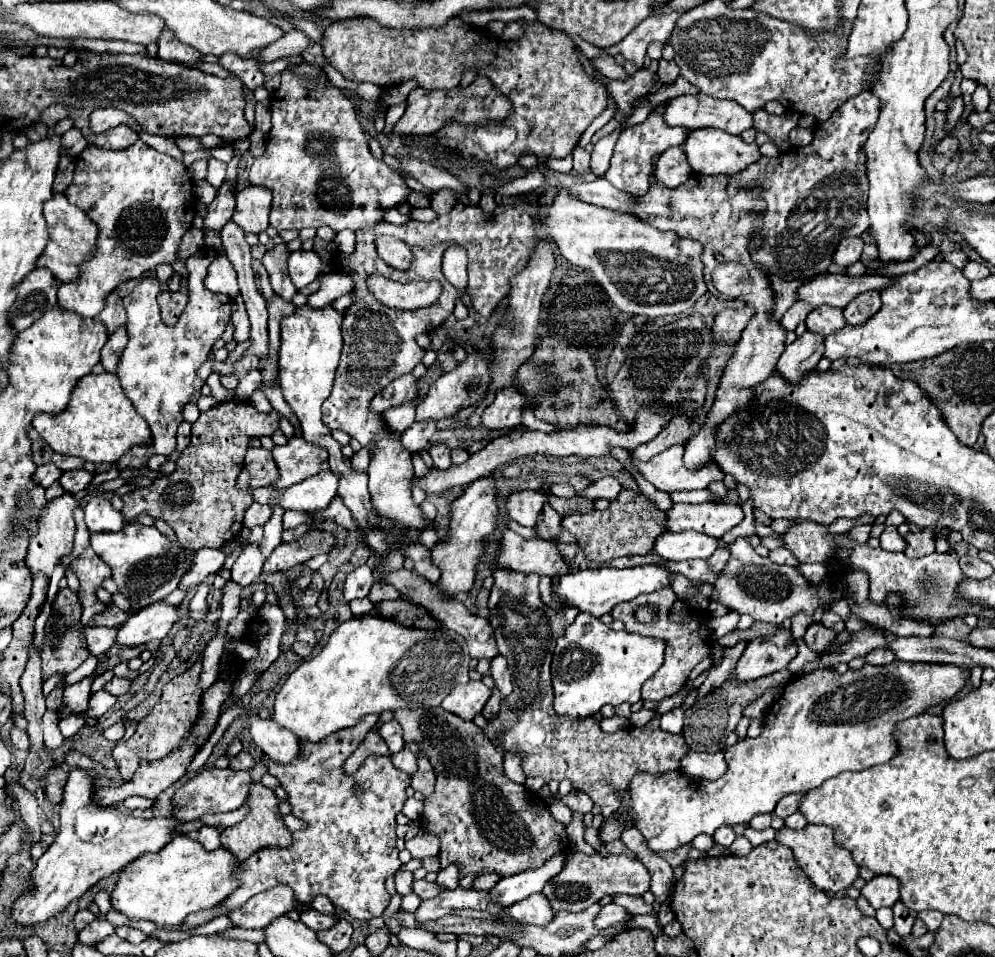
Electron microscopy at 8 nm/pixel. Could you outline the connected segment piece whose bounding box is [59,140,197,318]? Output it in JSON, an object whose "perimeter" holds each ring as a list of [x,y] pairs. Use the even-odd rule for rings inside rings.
{"perimeter":[[[137,140],[123,150],[101,150],[99,146],[89,144],[77,158],[75,176],[71,186],[65,190],[67,200],[79,206],[99,228],[97,250],[91,260],[83,264],[83,276],[75,282],[59,286],[59,308],[65,312],[75,312],[83,318],[95,318],[103,306],[107,294],[119,284],[143,276],[143,272],[155,270],[159,264],[173,264],[179,252],[179,240],[191,228],[195,218],[197,198],[193,194],[193,180],[189,170],[181,160],[175,160],[169,154],[161,154],[145,142]]]}

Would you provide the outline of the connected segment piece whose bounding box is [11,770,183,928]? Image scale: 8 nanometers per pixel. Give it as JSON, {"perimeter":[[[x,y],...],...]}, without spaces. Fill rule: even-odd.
{"perimeter":[[[73,770],[67,778],[63,802],[61,802],[61,828],[55,836],[49,850],[37,860],[31,870],[29,882],[31,890],[23,892],[15,902],[11,916],[13,920],[27,928],[35,924],[43,924],[55,916],[59,916],[73,900],[81,898],[93,884],[101,878],[119,872],[129,862],[139,858],[143,852],[159,852],[171,838],[179,836],[177,826],[181,820],[163,818],[133,818],[131,814],[123,814],[115,806],[95,806],[91,802],[93,778],[83,770]]]}

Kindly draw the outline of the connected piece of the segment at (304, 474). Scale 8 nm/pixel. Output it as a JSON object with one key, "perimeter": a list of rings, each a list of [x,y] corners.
{"perimeter":[[[295,436],[295,440],[289,440],[285,446],[275,446],[273,458],[279,470],[279,478],[271,484],[271,488],[289,488],[291,484],[303,482],[329,468],[327,452],[305,442],[301,436]]]}

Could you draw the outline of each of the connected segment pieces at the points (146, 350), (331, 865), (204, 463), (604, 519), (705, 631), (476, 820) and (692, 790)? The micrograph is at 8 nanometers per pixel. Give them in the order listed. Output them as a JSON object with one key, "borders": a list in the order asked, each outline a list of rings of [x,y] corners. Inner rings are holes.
{"borders":[[[[203,246],[195,256],[187,258],[187,288],[189,288],[189,302],[179,316],[175,326],[165,326],[157,308],[157,296],[161,292],[161,284],[155,276],[141,280],[131,294],[123,298],[127,310],[127,336],[129,342],[121,354],[117,378],[125,396],[133,402],[137,412],[147,420],[151,428],[153,444],[149,446],[135,446],[125,456],[117,460],[117,470],[125,468],[147,468],[147,460],[153,454],[169,456],[175,450],[175,434],[177,426],[181,424],[175,420],[183,406],[191,402],[191,396],[201,390],[205,380],[197,376],[199,366],[207,360],[211,346],[217,338],[223,336],[227,322],[231,320],[231,298],[225,294],[217,294],[205,288],[203,280],[207,276],[207,268],[217,258],[217,250],[211,246]]],[[[365,716],[359,724],[355,724],[355,728],[345,728],[343,732],[335,732],[335,736],[327,736],[327,740],[321,740],[319,744],[301,740],[301,756],[295,760],[295,764],[289,764],[289,766],[279,766],[263,756],[263,764],[267,766],[269,774],[277,776],[281,782],[281,788],[289,794],[293,816],[303,820],[307,828],[293,832],[293,844],[289,848],[285,850],[267,848],[245,860],[235,870],[235,878],[239,880],[237,890],[221,902],[225,910],[235,910],[241,904],[245,904],[251,896],[265,892],[277,884],[287,884],[289,888],[293,888],[297,900],[303,904],[309,904],[311,898],[325,894],[337,908],[343,908],[349,916],[357,920],[371,920],[373,916],[383,916],[391,900],[391,896],[385,890],[385,878],[393,876],[401,866],[397,858],[399,850],[395,846],[395,840],[397,840],[395,816],[403,810],[403,804],[407,800],[403,790],[407,790],[407,786],[411,784],[411,776],[397,770],[387,756],[369,756],[363,762],[363,766],[351,776],[343,772],[343,762],[355,752],[363,736],[375,724],[377,724],[377,716]],[[355,784],[359,784],[359,788],[363,790],[361,798],[355,798],[351,794],[351,786]]],[[[237,398],[201,412],[199,420],[193,424],[191,444],[177,460],[177,470],[165,478],[157,478],[147,488],[125,494],[121,510],[123,518],[127,522],[135,522],[137,516],[149,514],[165,520],[185,550],[225,546],[241,532],[245,508],[253,502],[249,492],[235,488],[235,480],[243,468],[247,440],[249,436],[271,436],[277,428],[279,414],[275,410],[269,414],[257,412],[249,402],[241,402]]],[[[621,490],[621,494],[611,502],[607,510],[593,510],[589,514],[573,514],[563,518],[563,526],[577,538],[579,546],[585,550],[591,562],[603,564],[607,560],[619,556],[633,556],[633,554],[649,554],[653,550],[653,542],[659,534],[665,532],[663,528],[665,514],[649,500],[643,492],[635,490]]],[[[661,588],[659,592],[651,592],[651,594],[643,594],[643,596],[637,596],[635,600],[629,600],[629,602],[623,602],[623,604],[617,604],[613,610],[611,610],[611,616],[613,620],[621,620],[625,624],[625,630],[631,632],[631,634],[639,634],[639,636],[649,636],[649,638],[661,638],[667,642],[667,650],[665,650],[665,662],[663,666],[655,672],[655,676],[651,676],[651,680],[647,680],[647,684],[643,684],[643,692],[641,692],[641,698],[643,700],[663,700],[667,696],[673,696],[677,694],[687,678],[689,678],[689,672],[709,654],[711,646],[711,630],[709,630],[709,618],[705,618],[705,612],[699,612],[699,610],[689,610],[689,616],[683,620],[683,622],[673,622],[671,620],[671,606],[675,604],[677,596],[671,588]],[[639,604],[655,604],[657,610],[659,610],[659,622],[655,622],[653,626],[643,626],[643,624],[637,624],[635,618],[633,618],[633,612]]],[[[415,708],[415,710],[395,710],[395,720],[401,724],[403,728],[403,740],[405,742],[419,742],[419,746],[423,748],[425,756],[429,758],[435,774],[437,774],[437,784],[435,784],[435,792],[425,800],[425,808],[423,808],[423,828],[431,834],[437,834],[439,840],[441,840],[441,856],[439,856],[439,862],[441,862],[441,868],[447,868],[449,864],[457,864],[459,866],[459,874],[461,878],[467,876],[467,874],[475,874],[475,876],[481,876],[481,874],[489,874],[489,872],[495,872],[499,876],[513,876],[515,872],[525,872],[527,868],[539,868],[539,864],[545,864],[547,860],[551,860],[551,856],[557,856],[559,852],[565,850],[567,846],[567,834],[565,834],[565,824],[557,822],[547,804],[533,792],[527,792],[523,788],[523,784],[515,784],[511,780],[507,780],[505,772],[503,772],[503,750],[495,748],[481,732],[481,728],[477,728],[471,720],[463,720],[443,708]]],[[[895,660],[891,664],[885,664],[885,666],[873,666],[873,664],[865,664],[861,670],[847,670],[845,674],[835,674],[833,670],[825,668],[825,670],[815,670],[811,674],[801,674],[801,676],[795,676],[791,682],[785,684],[783,688],[783,694],[779,696],[779,700],[772,706],[766,715],[769,717],[766,719],[765,726],[763,726],[763,732],[761,736],[757,738],[743,738],[739,740],[735,746],[729,746],[725,750],[725,760],[727,760],[727,772],[719,778],[719,780],[699,780],[693,778],[693,776],[687,776],[685,772],[677,770],[677,772],[667,772],[663,776],[651,776],[651,774],[635,774],[633,780],[631,780],[631,786],[629,786],[629,792],[631,792],[631,802],[633,802],[633,822],[635,822],[635,828],[643,834],[645,838],[645,844],[647,848],[653,852],[653,854],[663,854],[663,852],[673,852],[677,848],[681,848],[683,844],[691,844],[691,840],[697,836],[697,834],[707,834],[707,836],[713,836],[713,832],[719,828],[719,826],[737,826],[737,824],[747,824],[753,816],[757,814],[769,814],[775,804],[787,796],[787,794],[795,794],[795,792],[807,792],[811,788],[817,788],[821,786],[825,780],[841,774],[843,770],[867,770],[871,766],[877,766],[877,764],[883,764],[887,760],[891,760],[897,752],[897,744],[895,740],[891,738],[891,732],[893,732],[893,726],[901,720],[907,720],[911,716],[917,716],[921,712],[925,712],[929,706],[941,702],[941,700],[949,700],[953,698],[965,684],[965,676],[963,672],[953,666],[953,664],[927,664],[927,662],[901,662],[901,660]]]]}

